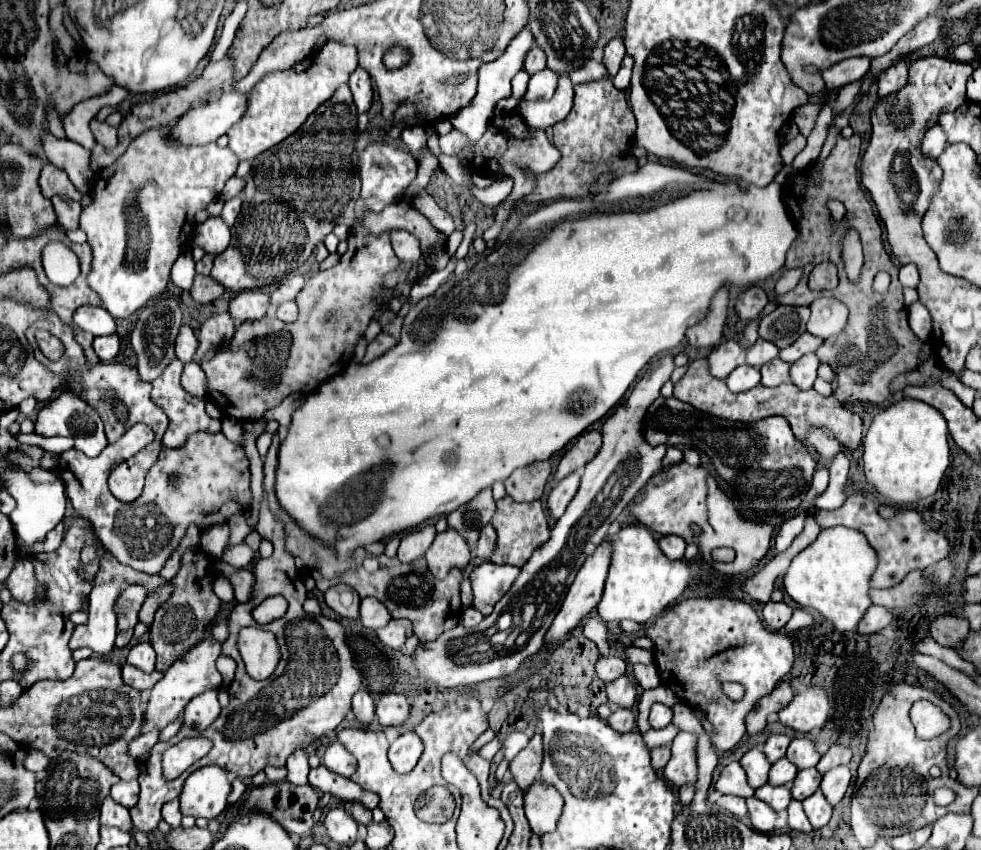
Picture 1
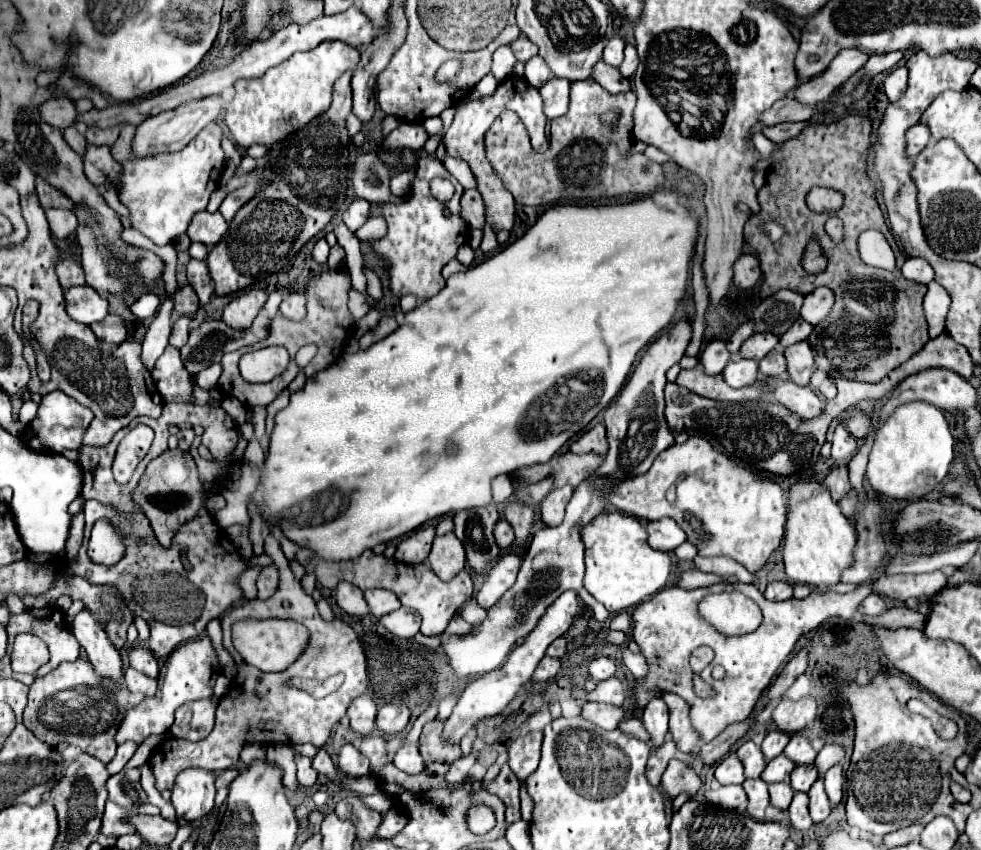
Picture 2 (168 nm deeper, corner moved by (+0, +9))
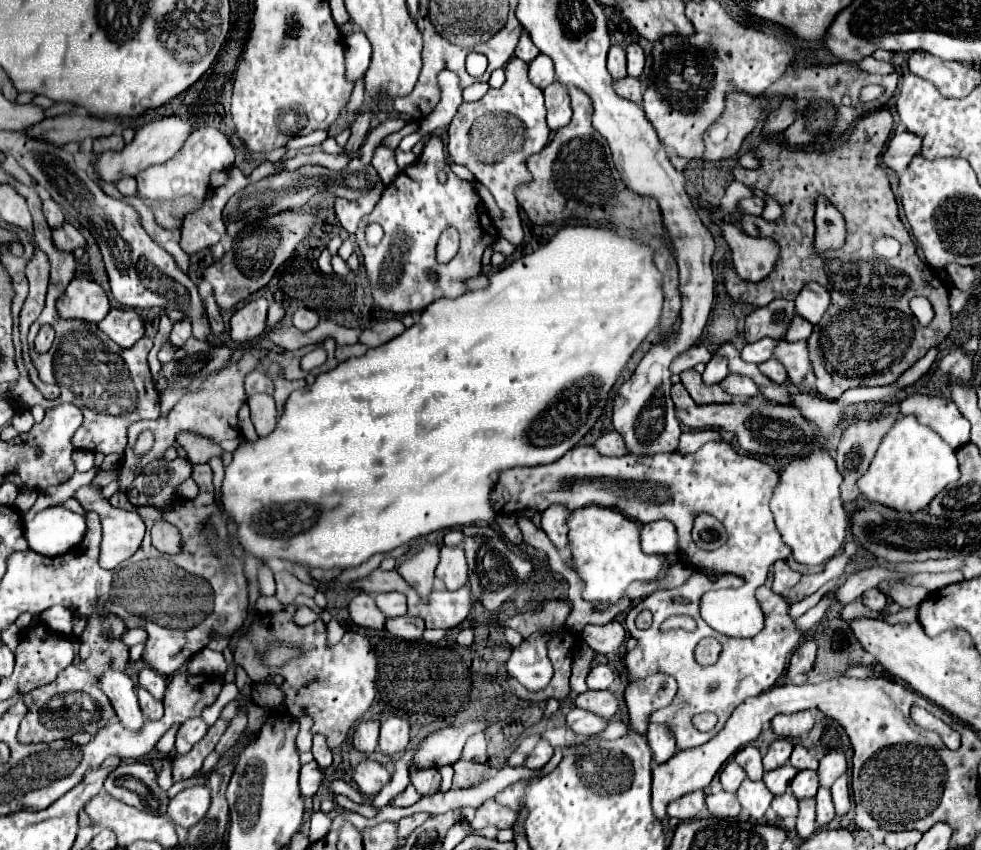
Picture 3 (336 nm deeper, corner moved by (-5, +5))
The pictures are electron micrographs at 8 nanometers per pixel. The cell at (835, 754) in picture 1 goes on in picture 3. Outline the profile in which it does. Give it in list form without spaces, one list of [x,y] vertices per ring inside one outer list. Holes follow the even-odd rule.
[[[830,752],[820,760],[820,768],[818,768],[818,776],[820,776],[820,786],[822,788],[830,788],[834,784],[834,780],[838,776],[842,776],[846,772],[846,758],[844,754],[838,752]]]

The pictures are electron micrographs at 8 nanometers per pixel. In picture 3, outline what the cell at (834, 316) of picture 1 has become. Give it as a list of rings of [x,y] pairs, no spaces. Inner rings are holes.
[[[810,282],[800,290],[794,304],[796,304],[796,312],[802,318],[806,318],[810,324],[818,324],[830,306],[830,294],[818,282]]]

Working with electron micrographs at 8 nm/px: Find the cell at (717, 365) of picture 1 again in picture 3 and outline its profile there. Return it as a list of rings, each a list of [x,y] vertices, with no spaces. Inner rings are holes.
[[[716,356],[716,358],[712,358],[708,364],[706,364],[706,370],[704,370],[704,374],[702,374],[702,380],[706,382],[706,384],[720,384],[724,378],[726,378],[726,374],[728,374],[728,366],[726,366],[728,362],[726,362],[726,358],[722,358],[722,356]]]

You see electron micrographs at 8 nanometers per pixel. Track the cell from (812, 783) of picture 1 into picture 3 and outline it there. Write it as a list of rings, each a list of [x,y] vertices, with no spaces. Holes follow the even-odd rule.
[[[802,770],[792,780],[792,792],[798,800],[802,798],[814,798],[818,790],[818,774],[812,770]]]

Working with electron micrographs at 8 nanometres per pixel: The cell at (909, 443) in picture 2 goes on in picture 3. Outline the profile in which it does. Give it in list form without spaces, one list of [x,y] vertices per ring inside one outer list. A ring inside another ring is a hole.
[[[902,416],[884,436],[868,472],[858,480],[858,488],[870,502],[898,508],[898,512],[918,512],[926,510],[932,498],[958,478],[960,472],[954,450],[934,430],[918,424],[914,416]]]

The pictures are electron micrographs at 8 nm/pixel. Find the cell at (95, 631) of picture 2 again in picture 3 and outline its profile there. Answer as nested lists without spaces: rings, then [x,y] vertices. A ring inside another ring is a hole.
[[[110,668],[108,672],[102,674],[100,688],[110,698],[110,704],[120,722],[130,730],[142,730],[146,720],[140,710],[140,704],[134,692],[134,684],[128,678],[128,674],[116,668]]]

